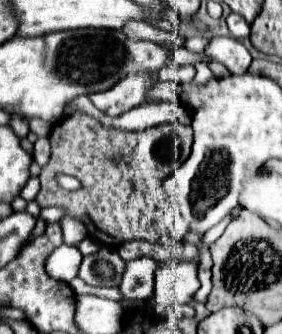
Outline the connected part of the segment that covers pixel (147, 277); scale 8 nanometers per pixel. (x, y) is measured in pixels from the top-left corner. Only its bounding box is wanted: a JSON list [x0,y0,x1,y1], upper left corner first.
[119,257,157,299]

